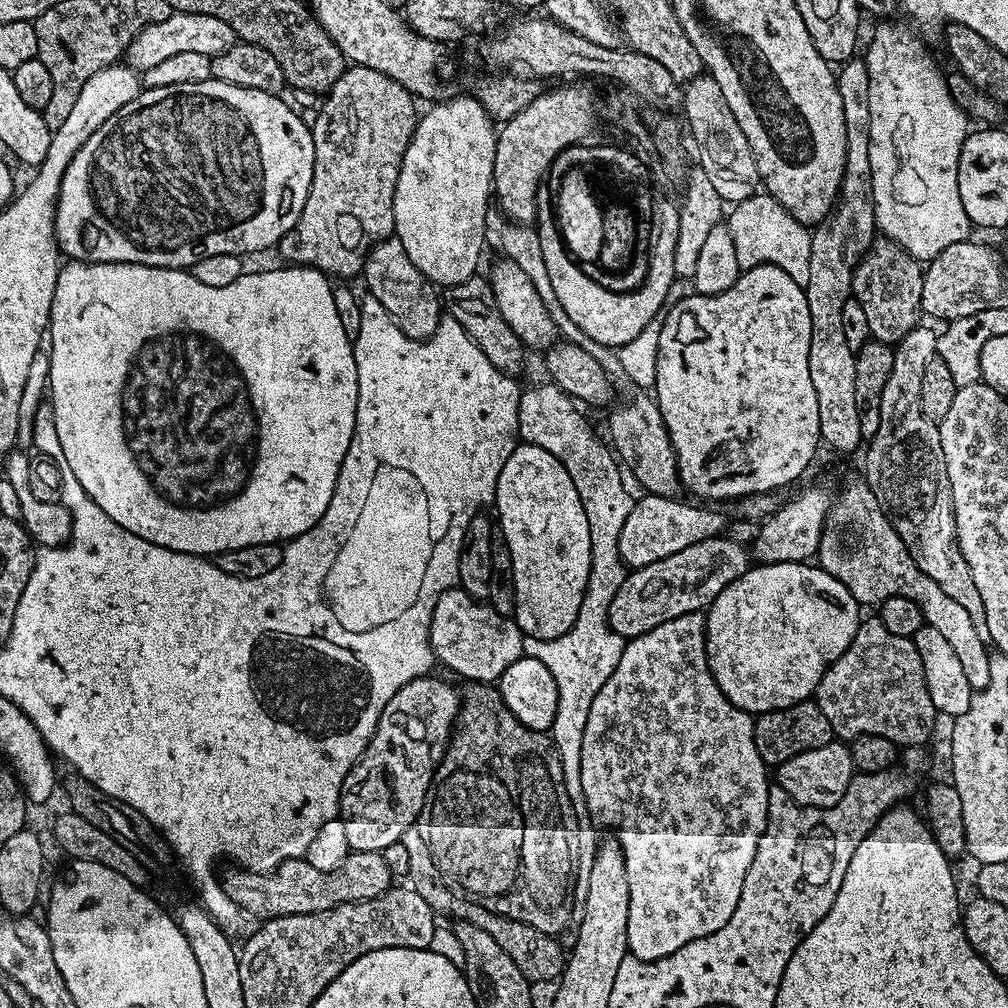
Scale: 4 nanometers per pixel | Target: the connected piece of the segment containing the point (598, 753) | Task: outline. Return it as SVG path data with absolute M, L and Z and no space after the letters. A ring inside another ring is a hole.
M704 612L682 614L682 618L670 618L662 626L654 626L641 636L633 636L625 643L624 653L610 678L598 690L590 706L590 718L586 718L586 730L582 734L582 754L580 755L580 785L584 795L583 807L600 824L613 828L614 839L622 846L626 860L626 878L630 882L630 918L628 919L628 950L640 960L661 960L694 942L706 938L734 914L738 898L742 898L742 882L746 882L746 870L754 862L760 836L768 821L768 790L770 787L770 768L762 762L758 746L754 746L754 716L743 712L731 704L722 694L718 682L710 674L706 654L706 634L704 633Z

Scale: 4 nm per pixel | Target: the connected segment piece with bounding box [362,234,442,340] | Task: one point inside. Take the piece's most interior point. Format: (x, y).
(415, 304)

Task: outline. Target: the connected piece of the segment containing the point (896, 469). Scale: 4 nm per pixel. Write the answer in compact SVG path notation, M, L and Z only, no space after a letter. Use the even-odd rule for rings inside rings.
M917 326L894 345L894 366L886 378L886 386L882 386L882 406L878 430L867 441L868 453L864 456L864 472L862 478L874 490L874 498L882 506L888 521L898 530L898 538L906 546L910 558L926 574L926 578L934 578L946 598L954 598L970 614L970 622L974 622L974 630L978 630L978 638L990 641L990 630L986 626L986 610L982 606L982 594L978 594L978 586L974 586L974 574L970 574L970 566L966 566L966 558L962 558L962 550L956 541L956 519L954 518L954 502L950 490L950 478L946 474L946 462L942 454L940 429L933 421L924 417L920 408L922 398L922 370L926 370L926 362L937 355L935 328Z

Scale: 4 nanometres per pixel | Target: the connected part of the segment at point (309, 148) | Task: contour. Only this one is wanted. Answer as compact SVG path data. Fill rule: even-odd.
M203 80L197 84L175 84L144 88L122 110L110 114L94 134L74 154L66 174L62 178L60 196L56 200L56 242L59 251L68 260L87 260L90 264L114 262L115 264L149 264L155 268L191 269L202 258L214 254L234 254L243 257L244 252L260 252L263 248L275 249L280 240L292 229L302 215L302 206L308 197L314 174L314 142L312 129L303 125L299 111L291 108L279 95L250 90L242 86L230 86L217 80Z

